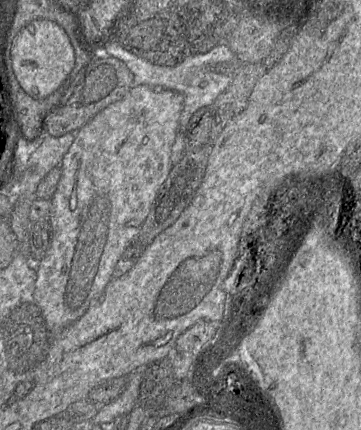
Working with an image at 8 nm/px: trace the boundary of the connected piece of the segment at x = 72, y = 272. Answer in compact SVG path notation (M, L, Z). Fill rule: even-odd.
M146 85L133 86L123 99L102 110L77 132L74 142L62 159L60 164L62 171L61 177L55 192L50 198L51 209L49 221L52 226L52 237L50 245L44 256L41 258L37 268L37 278L33 294L33 302L40 308L51 335L58 333L86 312L90 302L102 293L108 282L111 280L113 269L129 241L138 235L160 187L167 179L173 167L171 163L171 150L176 136L180 132L180 115L183 107L184 98L176 91L155 89L154 87Z

